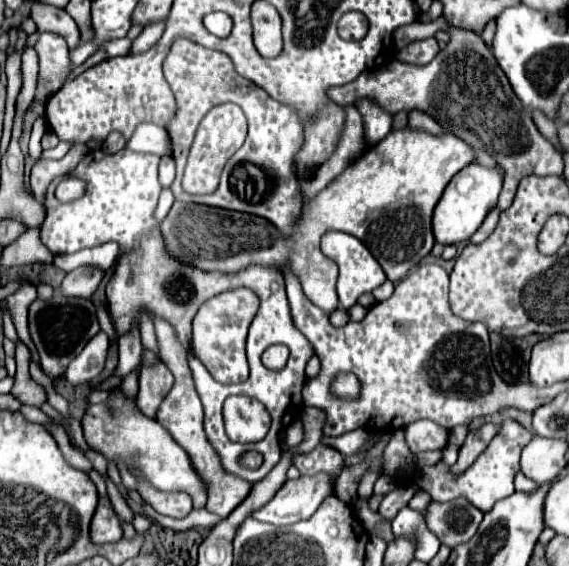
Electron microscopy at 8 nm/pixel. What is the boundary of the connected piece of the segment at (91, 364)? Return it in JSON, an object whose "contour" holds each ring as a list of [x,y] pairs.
{"contour":[[[99,332],[95,338],[91,338],[91,342],[87,342],[83,352],[67,366],[65,378],[75,386],[87,384],[97,378],[105,368],[107,352],[109,352],[109,336],[105,332]]]}

